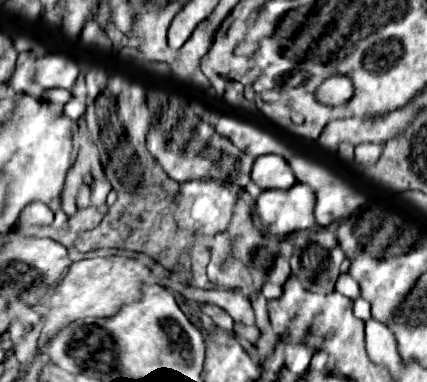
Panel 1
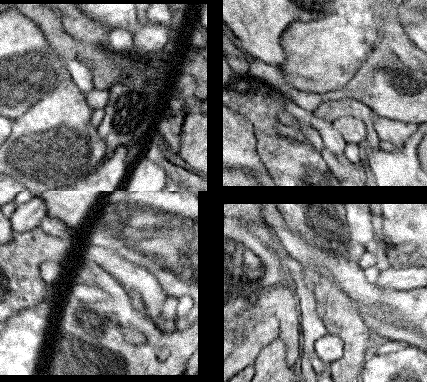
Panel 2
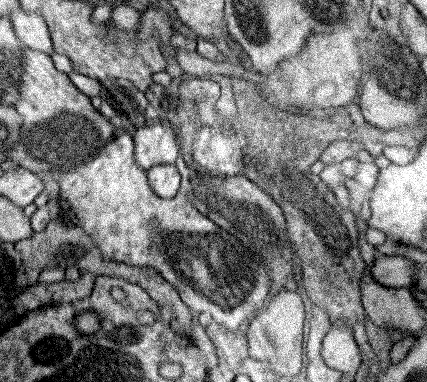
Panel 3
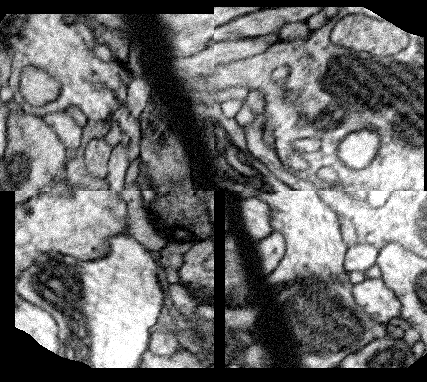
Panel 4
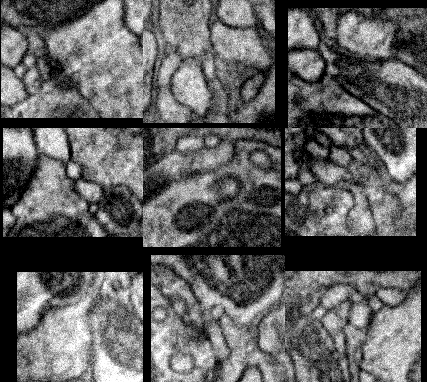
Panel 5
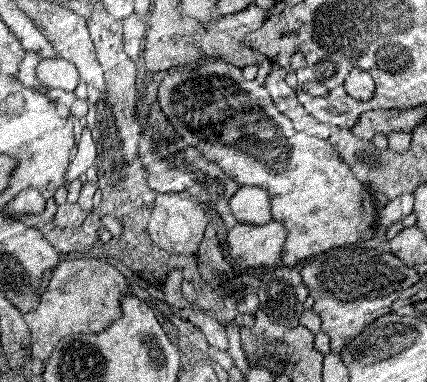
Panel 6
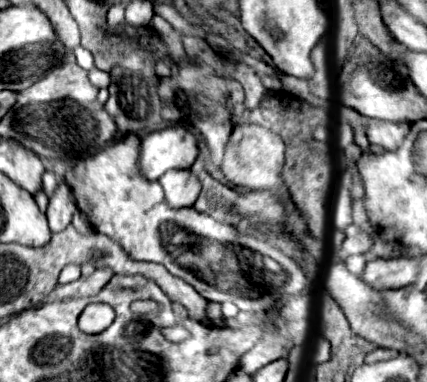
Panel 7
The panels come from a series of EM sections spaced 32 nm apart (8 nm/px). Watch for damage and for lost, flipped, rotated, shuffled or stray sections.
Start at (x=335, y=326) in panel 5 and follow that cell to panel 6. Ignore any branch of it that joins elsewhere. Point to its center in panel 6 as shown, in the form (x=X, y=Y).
(x=85, y=197)

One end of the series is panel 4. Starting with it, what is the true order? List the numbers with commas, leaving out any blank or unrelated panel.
4, 2, 7, 6, 1, 3, 5

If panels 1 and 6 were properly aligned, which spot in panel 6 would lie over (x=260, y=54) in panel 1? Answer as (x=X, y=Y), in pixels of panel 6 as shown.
(x=304, y=41)

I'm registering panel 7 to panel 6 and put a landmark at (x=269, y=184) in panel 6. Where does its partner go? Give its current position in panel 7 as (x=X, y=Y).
(x=169, y=210)

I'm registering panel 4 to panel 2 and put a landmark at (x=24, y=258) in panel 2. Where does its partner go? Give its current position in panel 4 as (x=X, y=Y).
(x=388, y=218)

